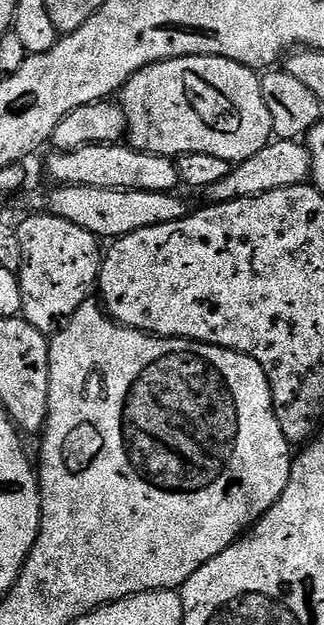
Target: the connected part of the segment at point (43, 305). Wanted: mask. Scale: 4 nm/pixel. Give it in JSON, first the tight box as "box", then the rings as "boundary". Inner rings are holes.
{"box":[16,211,102,335],"boundary":[[[41,211],[37,217],[28,217],[24,222],[19,222],[16,234],[18,243],[22,243],[22,267],[18,274],[20,313],[24,320],[29,321],[40,333],[55,335],[67,325],[74,311],[78,311],[78,307],[82,307],[82,303],[89,300],[91,293],[88,292],[97,288],[102,260],[101,242],[90,231],[61,217],[53,217],[47,211]]]}

